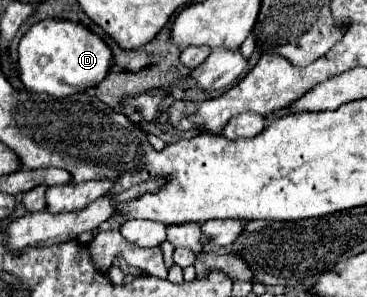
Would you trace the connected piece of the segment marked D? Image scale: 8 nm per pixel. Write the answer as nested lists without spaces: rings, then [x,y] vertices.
[[[46,19],[32,25],[18,45],[18,67],[24,87],[52,97],[68,97],[96,87],[106,77],[110,63],[112,51],[98,35],[64,19]]]

